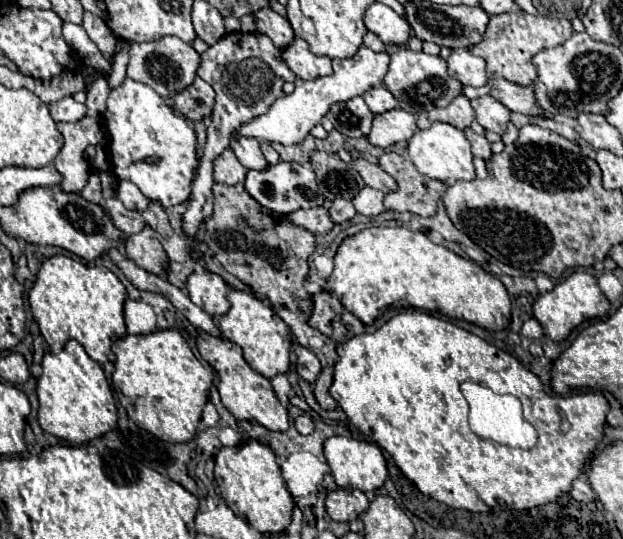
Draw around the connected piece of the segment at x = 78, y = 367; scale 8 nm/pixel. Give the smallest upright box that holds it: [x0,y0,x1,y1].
[36,340,116,444]

